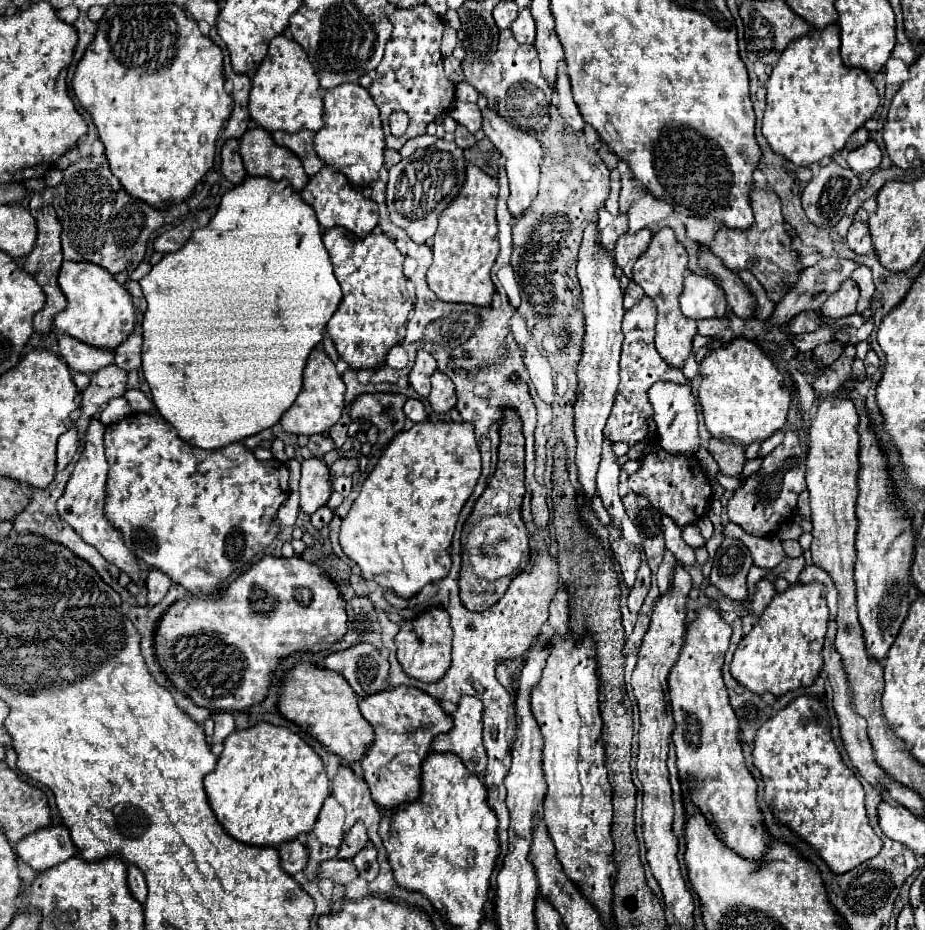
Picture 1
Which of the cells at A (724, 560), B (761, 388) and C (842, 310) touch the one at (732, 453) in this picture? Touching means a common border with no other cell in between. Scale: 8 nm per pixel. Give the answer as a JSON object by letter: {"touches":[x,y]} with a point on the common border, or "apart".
{"A":"apart","B":{"touches":[729,441]},"C":"apart"}

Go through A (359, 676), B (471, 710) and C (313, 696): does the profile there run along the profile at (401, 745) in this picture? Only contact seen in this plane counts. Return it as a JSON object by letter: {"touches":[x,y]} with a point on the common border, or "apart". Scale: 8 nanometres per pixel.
{"A":{"touches":[373,692]},"B":{"touches":[442,732]},"C":{"touches":[370,726]}}

